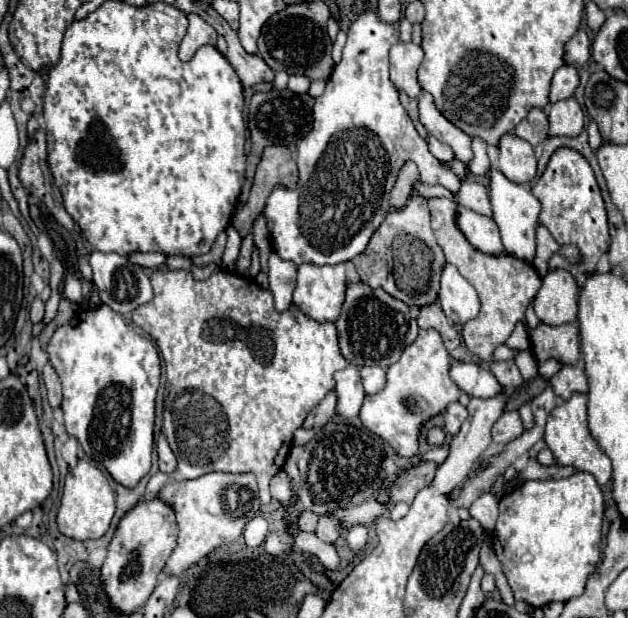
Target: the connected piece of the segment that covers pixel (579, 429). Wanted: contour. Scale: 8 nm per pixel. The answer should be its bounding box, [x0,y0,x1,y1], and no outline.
[545,393,611,485]

